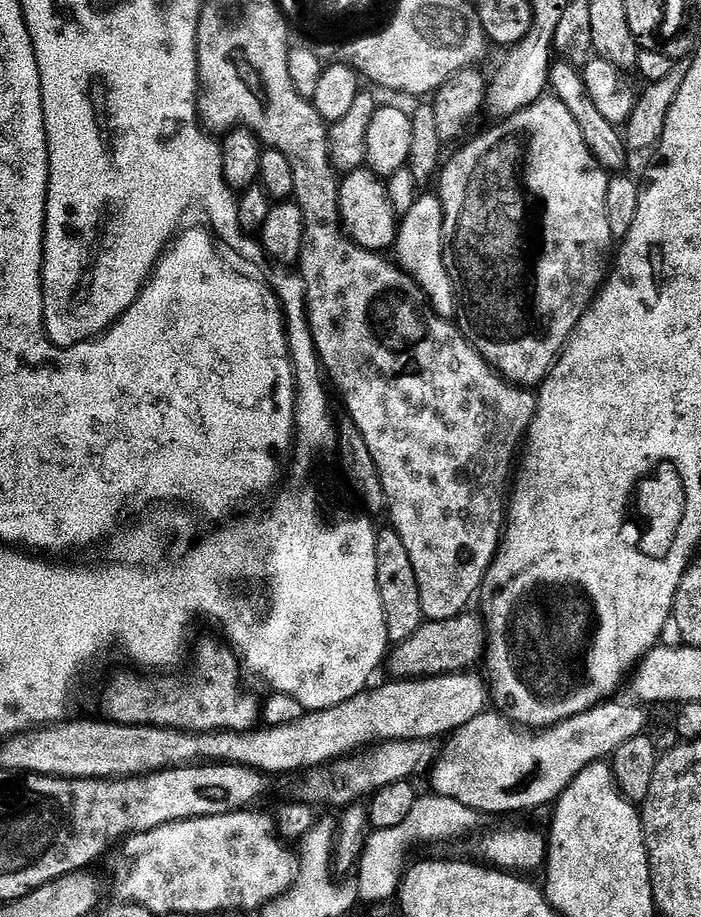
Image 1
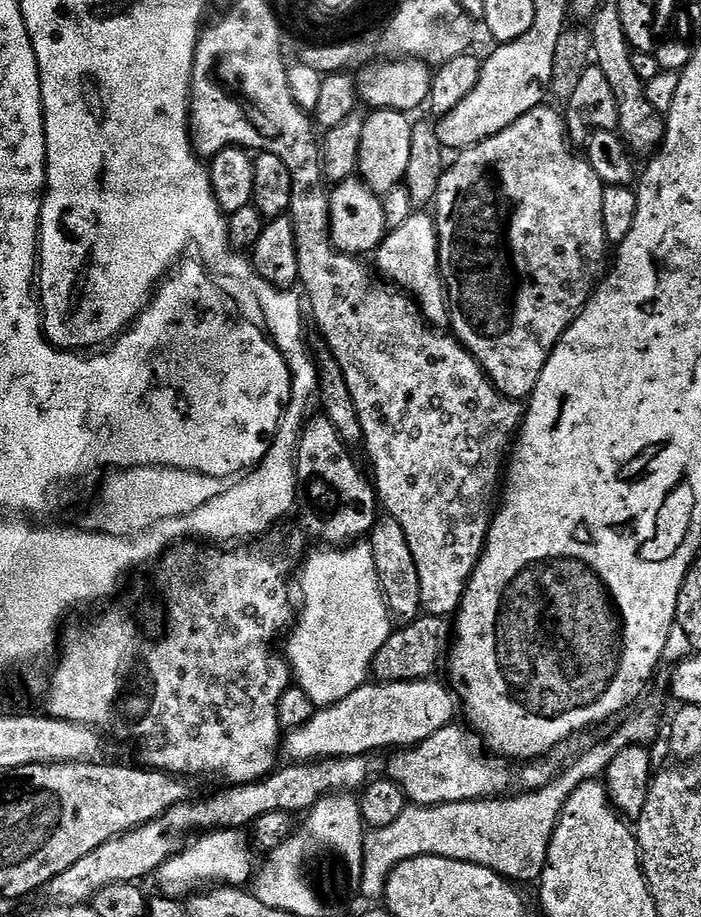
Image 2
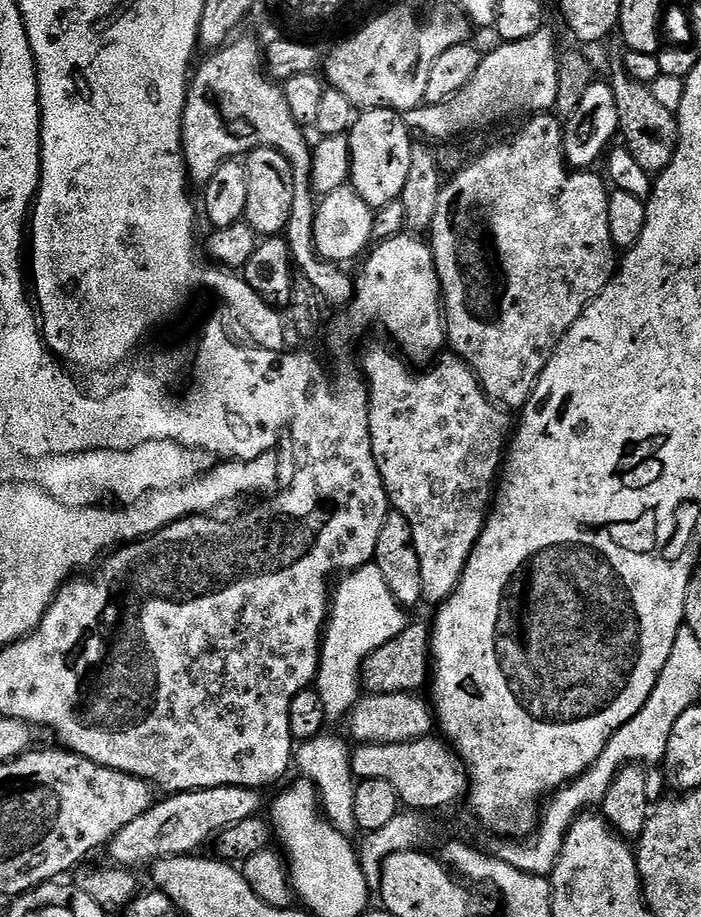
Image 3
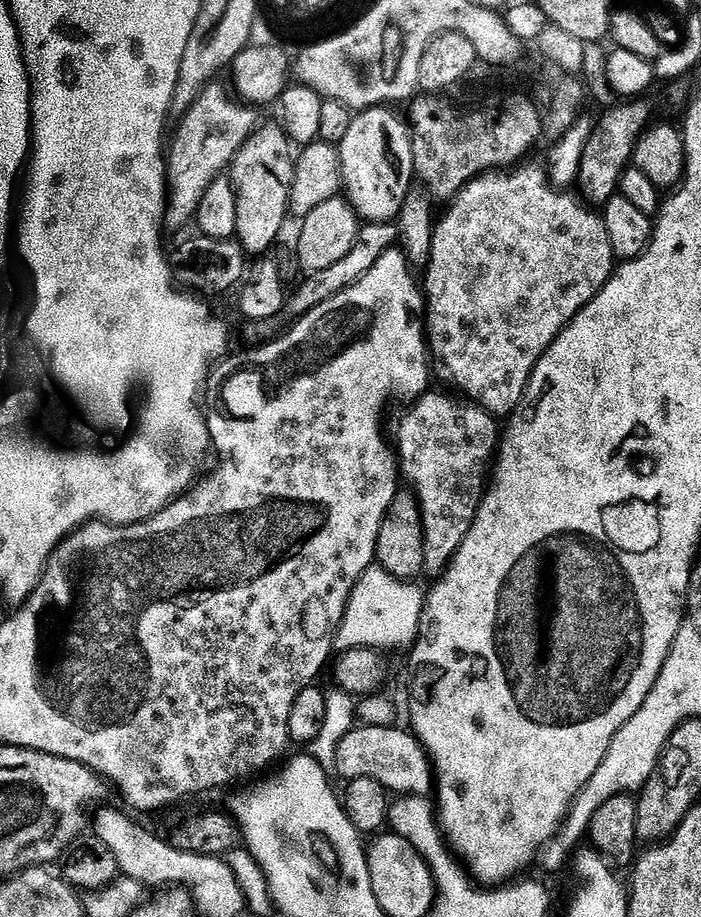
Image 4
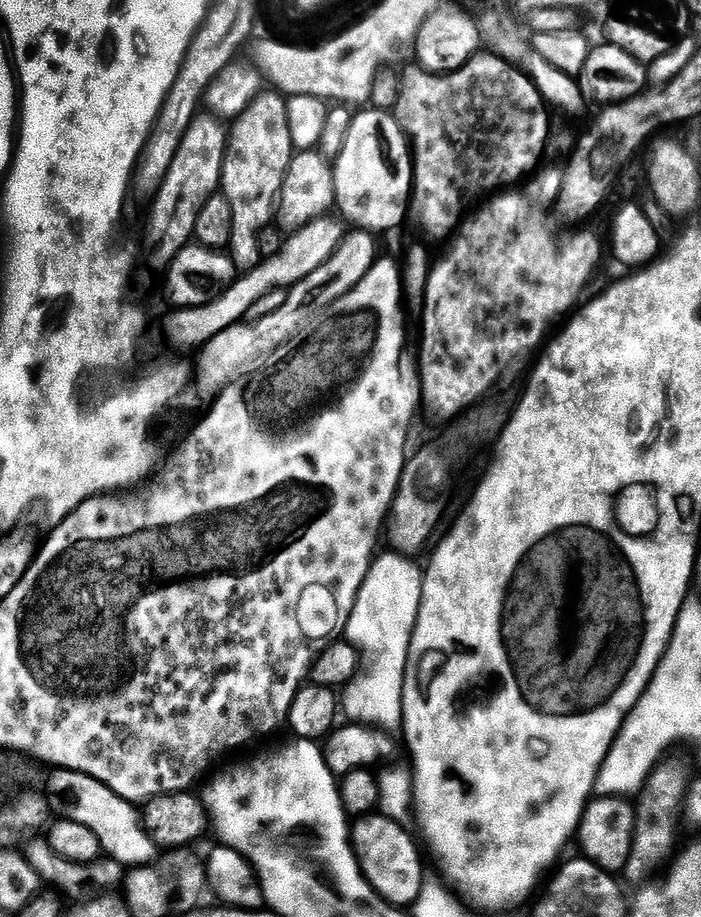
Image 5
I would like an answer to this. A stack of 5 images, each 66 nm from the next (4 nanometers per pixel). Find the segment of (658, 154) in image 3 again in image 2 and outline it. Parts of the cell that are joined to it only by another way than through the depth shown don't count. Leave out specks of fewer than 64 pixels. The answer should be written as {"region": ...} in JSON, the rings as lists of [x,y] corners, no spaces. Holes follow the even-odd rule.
{"region":[[[605,2],[590,21],[592,50],[595,67],[606,74],[606,82],[610,82],[610,90],[614,90],[614,98],[618,106],[618,132],[633,153],[648,152],[652,154],[664,143],[666,116],[648,100],[646,81],[638,78],[632,61],[633,49],[628,44],[626,30],[622,30],[622,14],[618,14],[618,6],[614,2]]]}

